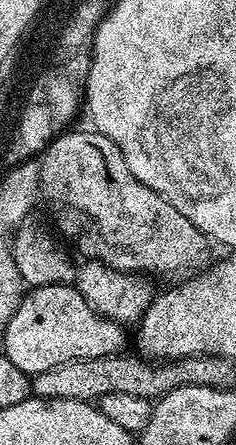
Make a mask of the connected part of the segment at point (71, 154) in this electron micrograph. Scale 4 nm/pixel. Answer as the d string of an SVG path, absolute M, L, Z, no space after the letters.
M97 130L61 133L42 152L38 169L40 195L63 240L78 246L87 260L143 277L186 277L203 270L206 234L180 209L144 185L128 169L124 153Z

